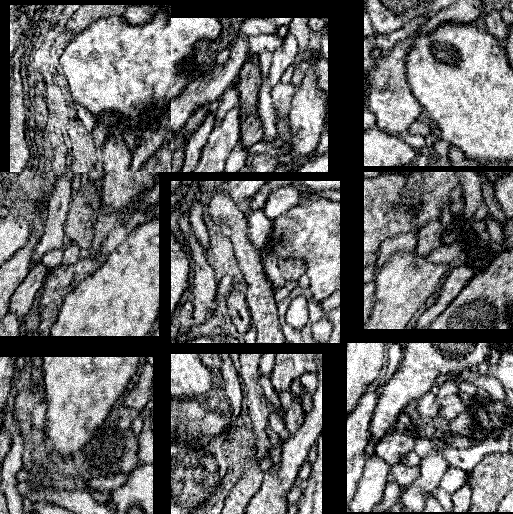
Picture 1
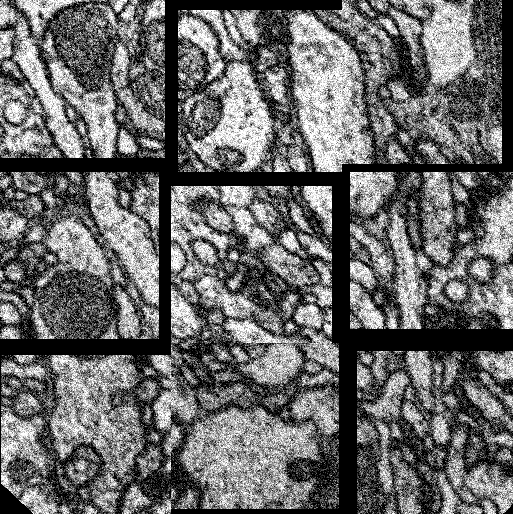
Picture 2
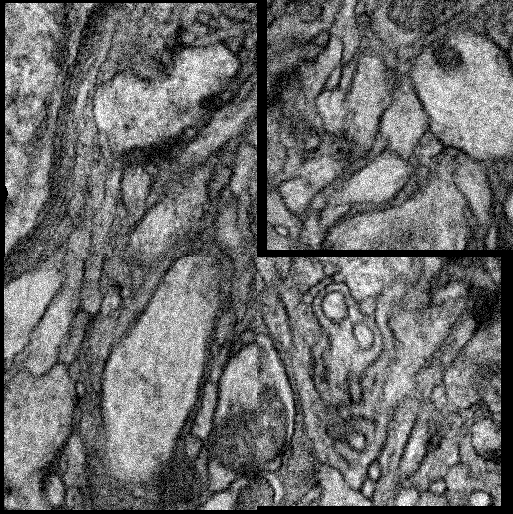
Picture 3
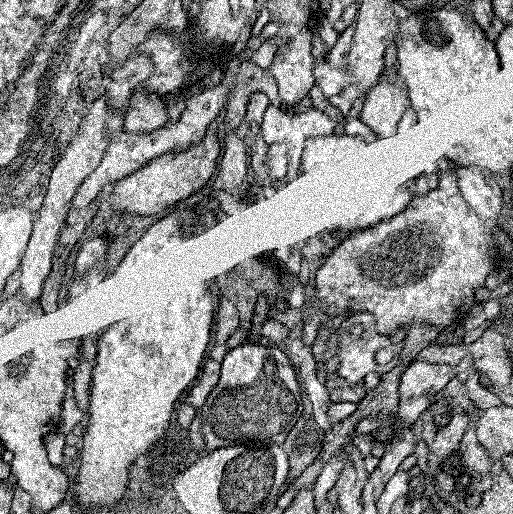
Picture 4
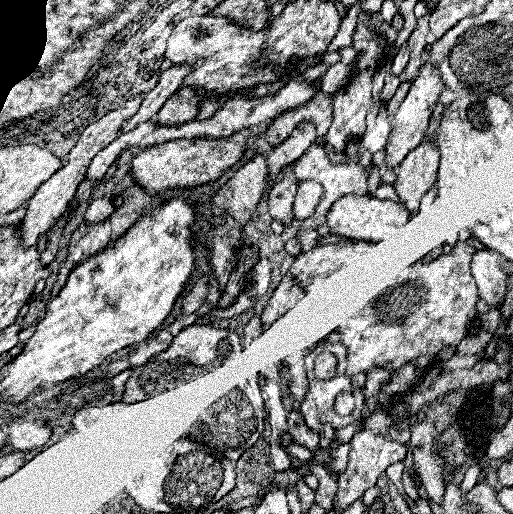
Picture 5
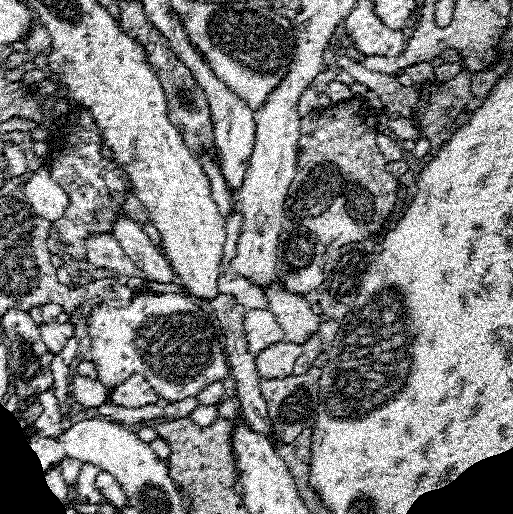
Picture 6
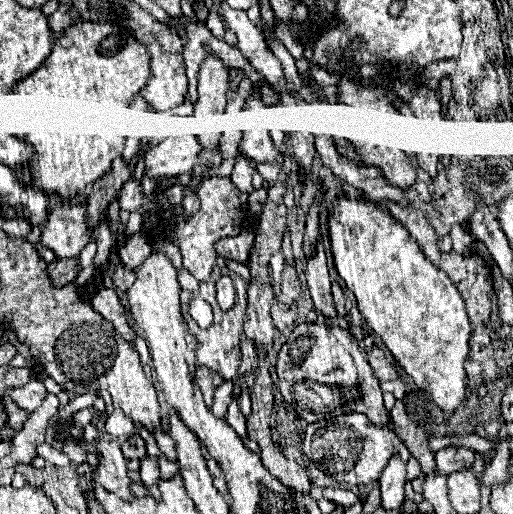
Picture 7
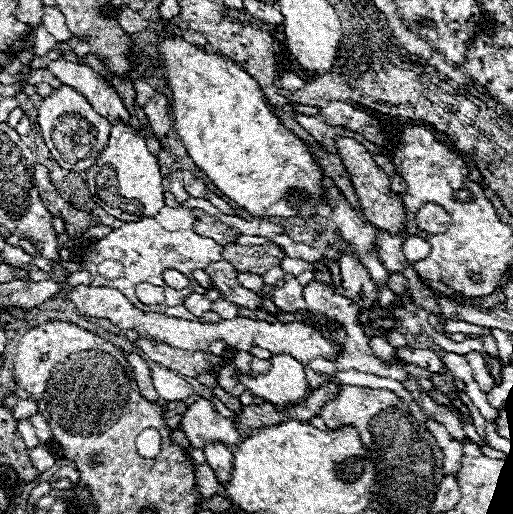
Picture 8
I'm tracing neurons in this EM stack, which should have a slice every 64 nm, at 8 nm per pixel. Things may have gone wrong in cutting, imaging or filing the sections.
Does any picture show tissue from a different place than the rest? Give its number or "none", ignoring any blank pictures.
6

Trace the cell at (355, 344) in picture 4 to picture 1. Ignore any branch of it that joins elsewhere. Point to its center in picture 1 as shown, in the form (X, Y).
(291, 359)

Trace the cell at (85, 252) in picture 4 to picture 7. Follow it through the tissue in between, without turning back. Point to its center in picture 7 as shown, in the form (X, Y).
(462, 243)

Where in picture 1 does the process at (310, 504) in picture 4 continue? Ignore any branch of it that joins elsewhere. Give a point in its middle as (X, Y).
(236, 507)

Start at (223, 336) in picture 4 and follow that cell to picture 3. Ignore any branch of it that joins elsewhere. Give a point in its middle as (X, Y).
(225, 326)

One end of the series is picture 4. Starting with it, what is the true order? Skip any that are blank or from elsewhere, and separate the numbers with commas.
4, 5, 3, 1, 7, 2, 8

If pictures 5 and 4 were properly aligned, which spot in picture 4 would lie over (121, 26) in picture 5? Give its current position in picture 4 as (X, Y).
(47, 62)

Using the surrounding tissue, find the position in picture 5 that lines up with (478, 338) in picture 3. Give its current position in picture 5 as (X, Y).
(454, 423)

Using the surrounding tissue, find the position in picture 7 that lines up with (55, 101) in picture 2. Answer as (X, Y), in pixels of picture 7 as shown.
(216, 503)

